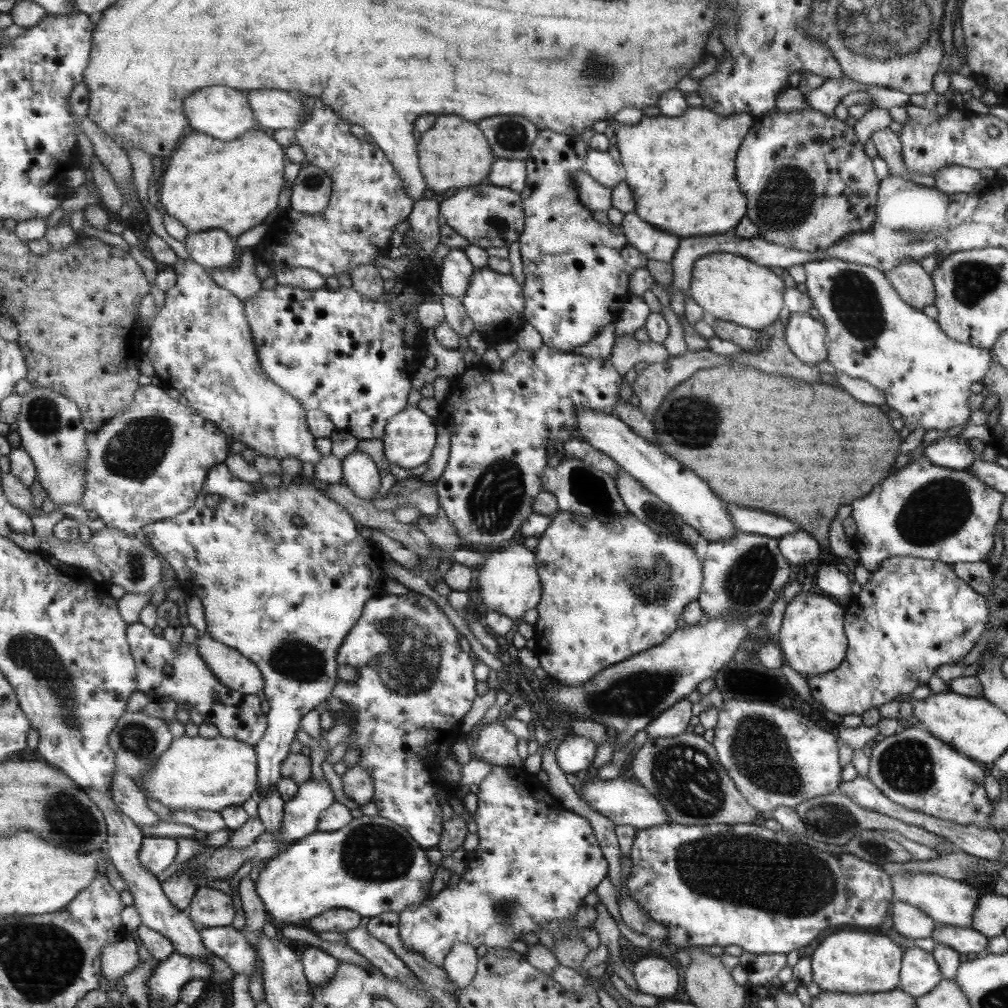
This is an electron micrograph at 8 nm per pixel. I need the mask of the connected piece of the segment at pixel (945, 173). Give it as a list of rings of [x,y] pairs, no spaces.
[[[954,164],[949,168],[938,170],[933,178],[935,179],[935,188],[945,194],[974,194],[976,187],[983,180],[977,170]]]

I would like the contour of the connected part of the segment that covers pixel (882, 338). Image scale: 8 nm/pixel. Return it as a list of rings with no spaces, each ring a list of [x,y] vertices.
[[[837,258],[816,260],[812,262],[806,262],[804,265],[804,271],[806,271],[806,286],[807,294],[812,300],[812,305],[818,310],[822,320],[824,320],[825,328],[828,330],[828,342],[829,342],[829,358],[828,362],[836,368],[837,371],[848,374],[852,378],[866,380],[870,382],[872,386],[876,386],[878,390],[882,390],[887,397],[887,404],[890,407],[894,407],[901,414],[901,420],[897,425],[907,426],[911,432],[916,429],[926,429],[926,432],[930,432],[932,437],[938,434],[945,434],[950,428],[954,426],[966,427],[967,421],[970,418],[970,410],[968,410],[968,396],[970,396],[970,386],[974,382],[982,382],[982,379],[986,378],[986,374],[990,372],[990,366],[992,366],[992,353],[989,349],[980,348],[978,345],[971,345],[957,341],[951,338],[938,324],[937,319],[932,320],[928,318],[927,314],[922,314],[908,302],[901,300],[901,294],[894,288],[889,278],[882,272],[881,269],[872,268],[871,266],[856,264],[850,261],[840,260]]]

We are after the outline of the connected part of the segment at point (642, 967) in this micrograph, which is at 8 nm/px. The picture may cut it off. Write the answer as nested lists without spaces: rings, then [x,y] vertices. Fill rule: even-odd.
[[[645,957],[631,970],[638,990],[659,999],[672,996],[680,988],[676,967],[663,957]]]

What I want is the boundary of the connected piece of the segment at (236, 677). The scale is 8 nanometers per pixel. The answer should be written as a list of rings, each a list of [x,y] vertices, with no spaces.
[[[208,632],[198,635],[196,642],[205,664],[228,689],[245,695],[258,695],[265,691],[261,670],[248,657],[241,656],[237,649],[214,640]]]

